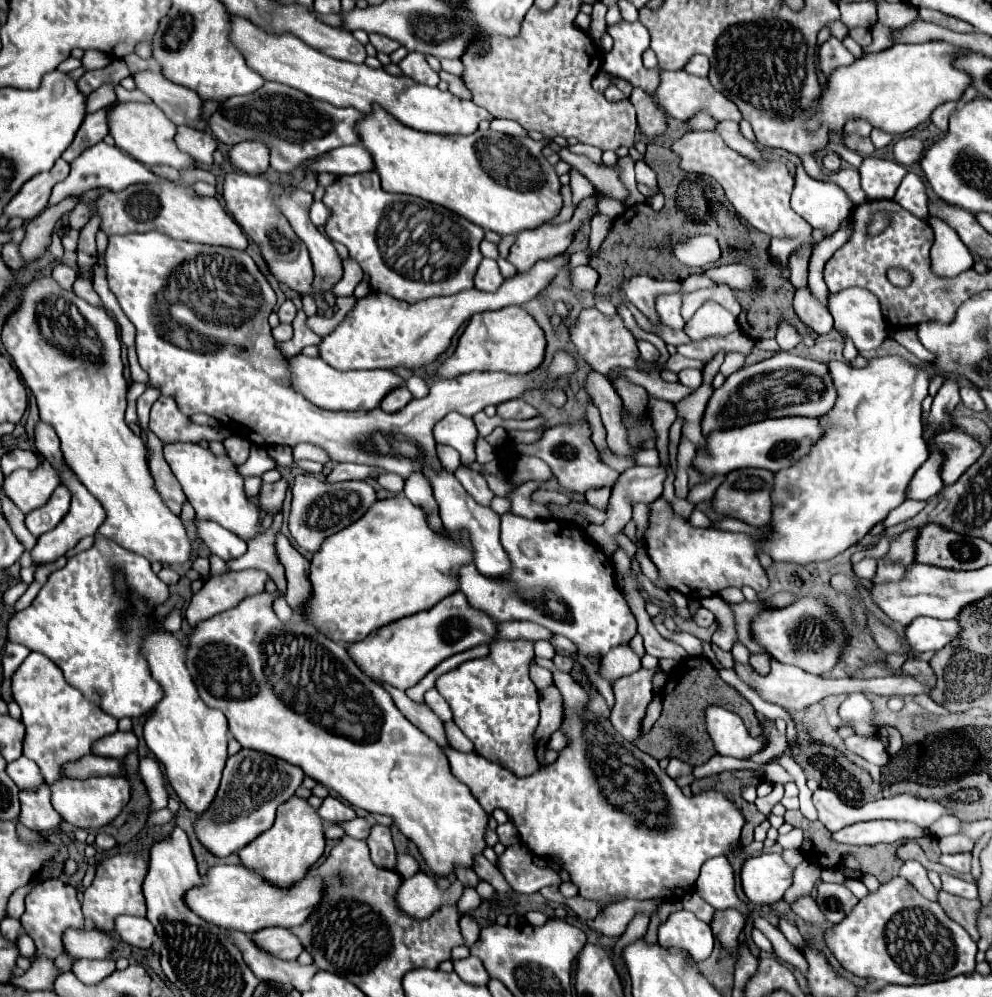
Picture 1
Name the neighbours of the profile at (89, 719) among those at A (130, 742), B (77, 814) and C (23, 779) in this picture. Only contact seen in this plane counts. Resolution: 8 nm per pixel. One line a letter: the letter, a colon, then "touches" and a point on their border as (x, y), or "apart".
A: touches (102, 738)
B: touches (57, 780)
C: touches (37, 766)

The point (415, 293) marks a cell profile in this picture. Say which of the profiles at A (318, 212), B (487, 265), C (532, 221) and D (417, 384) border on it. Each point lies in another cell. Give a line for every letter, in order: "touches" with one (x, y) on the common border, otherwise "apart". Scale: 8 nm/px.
A: touches (330, 212)
B: touches (475, 272)
C: touches (427, 200)
D: apart

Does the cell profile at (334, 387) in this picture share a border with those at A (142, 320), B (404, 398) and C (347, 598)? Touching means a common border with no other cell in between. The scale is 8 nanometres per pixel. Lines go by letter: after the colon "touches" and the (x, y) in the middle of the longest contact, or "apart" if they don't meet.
A: touches (316, 404)
B: touches (389, 393)
C: apart

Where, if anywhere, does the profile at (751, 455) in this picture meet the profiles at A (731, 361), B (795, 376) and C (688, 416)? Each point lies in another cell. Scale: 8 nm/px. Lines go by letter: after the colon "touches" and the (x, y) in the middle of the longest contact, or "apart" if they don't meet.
A: apart
B: touches (764, 420)
C: touches (706, 445)

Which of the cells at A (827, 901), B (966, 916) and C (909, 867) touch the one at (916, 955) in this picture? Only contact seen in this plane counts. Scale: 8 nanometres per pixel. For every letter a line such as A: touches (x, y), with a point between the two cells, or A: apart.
A: touches (847, 913)
B: touches (955, 921)
C: touches (915, 889)

